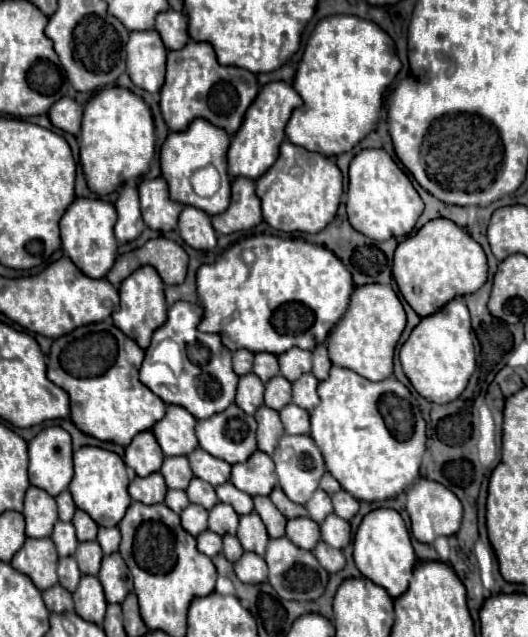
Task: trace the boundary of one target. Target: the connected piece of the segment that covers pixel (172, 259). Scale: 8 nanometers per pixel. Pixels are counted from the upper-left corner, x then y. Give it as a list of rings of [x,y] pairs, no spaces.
[[[167,237],[149,239],[143,247],[119,255],[107,273],[107,281],[119,287],[119,283],[141,265],[153,265],[165,285],[179,285],[187,273],[187,253]]]

